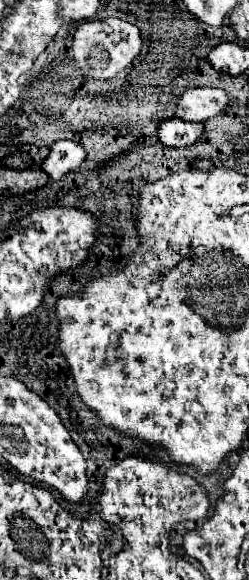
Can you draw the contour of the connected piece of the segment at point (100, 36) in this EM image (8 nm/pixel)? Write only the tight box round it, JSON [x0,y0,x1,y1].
[72,18,142,80]

